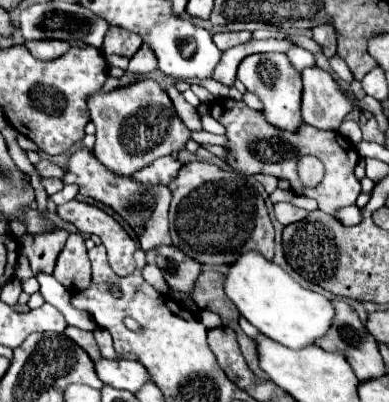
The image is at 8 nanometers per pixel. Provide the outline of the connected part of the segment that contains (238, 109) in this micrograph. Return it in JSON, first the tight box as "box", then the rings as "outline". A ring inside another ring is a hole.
{"box":[211,99,361,217],"outline":[[[215,99],[211,105],[211,117],[217,119],[227,131],[227,157],[225,163],[233,167],[235,171],[243,171],[245,175],[257,175],[257,173],[267,173],[277,179],[287,179],[291,181],[291,189],[295,193],[303,193],[305,197],[313,197],[319,203],[319,209],[329,213],[331,217],[337,217],[337,211],[349,205],[355,205],[359,193],[361,193],[361,183],[357,181],[353,169],[359,161],[359,153],[355,147],[345,139],[343,135],[335,131],[321,131],[313,129],[309,125],[301,125],[299,133],[289,133],[281,131],[273,125],[269,125],[263,117],[261,111],[249,109],[243,101],[233,101],[233,99]],[[303,155],[315,155],[325,163],[325,179],[313,187],[313,189],[303,189],[297,177],[297,161]]]}

